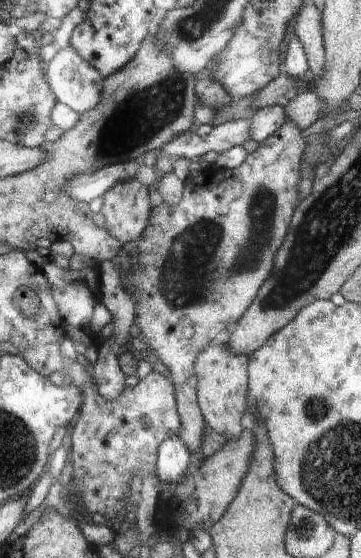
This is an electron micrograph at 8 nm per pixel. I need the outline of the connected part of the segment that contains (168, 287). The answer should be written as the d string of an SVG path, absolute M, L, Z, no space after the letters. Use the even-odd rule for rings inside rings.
M287 119L277 134L267 137L260 142L256 151L248 153L240 167L225 170L209 166L202 175L192 173L184 180L180 201L172 207L164 202L154 206L143 235L126 247L123 244L124 253L120 253L116 259L124 273L132 273L130 277L122 276L122 279L135 296L135 324L148 339L147 344L155 350L158 359L170 371L177 412L182 422L179 436L190 453L200 453L207 426L197 401L194 361L218 333L239 321L264 281L269 279L274 257L288 233L290 220L299 202L298 183L302 177L300 167L304 161L307 141L308 138L302 135L302 129ZM126 249L136 249L138 259L130 261ZM130 266L142 267L138 269L138 274L134 274Z

